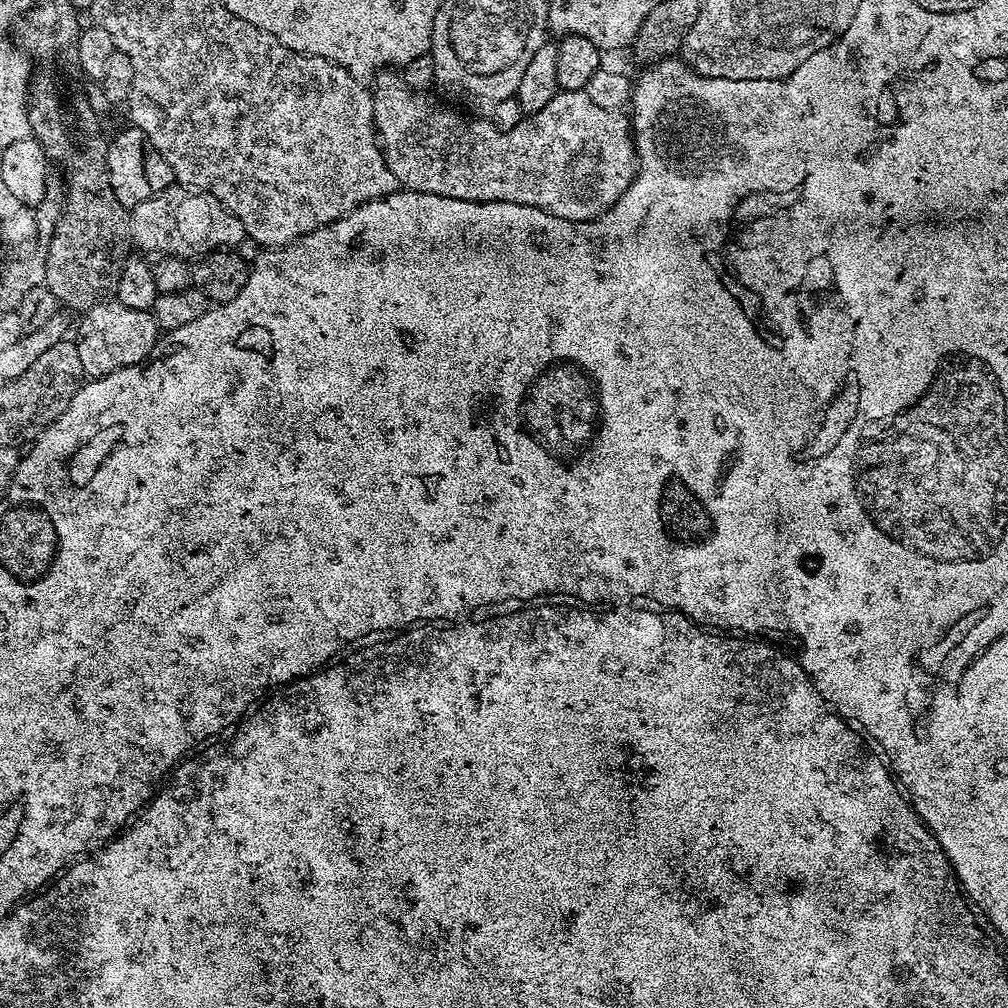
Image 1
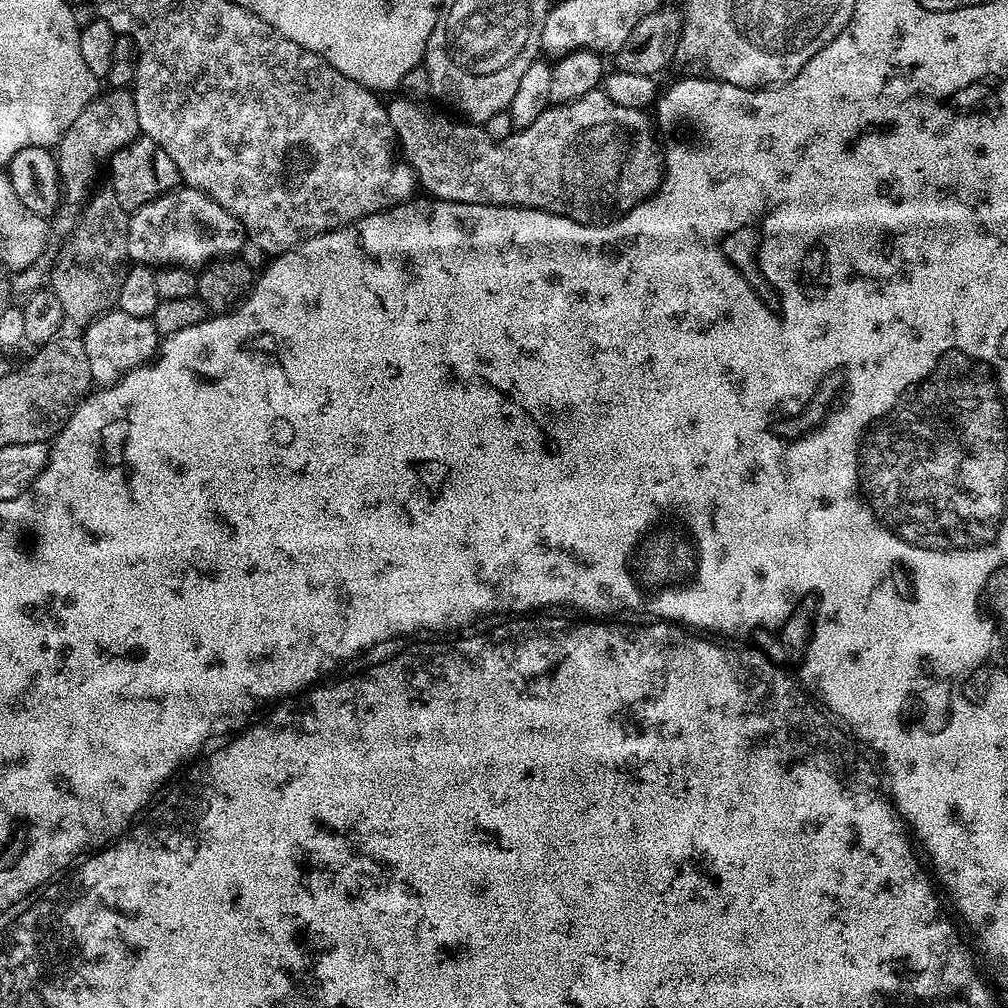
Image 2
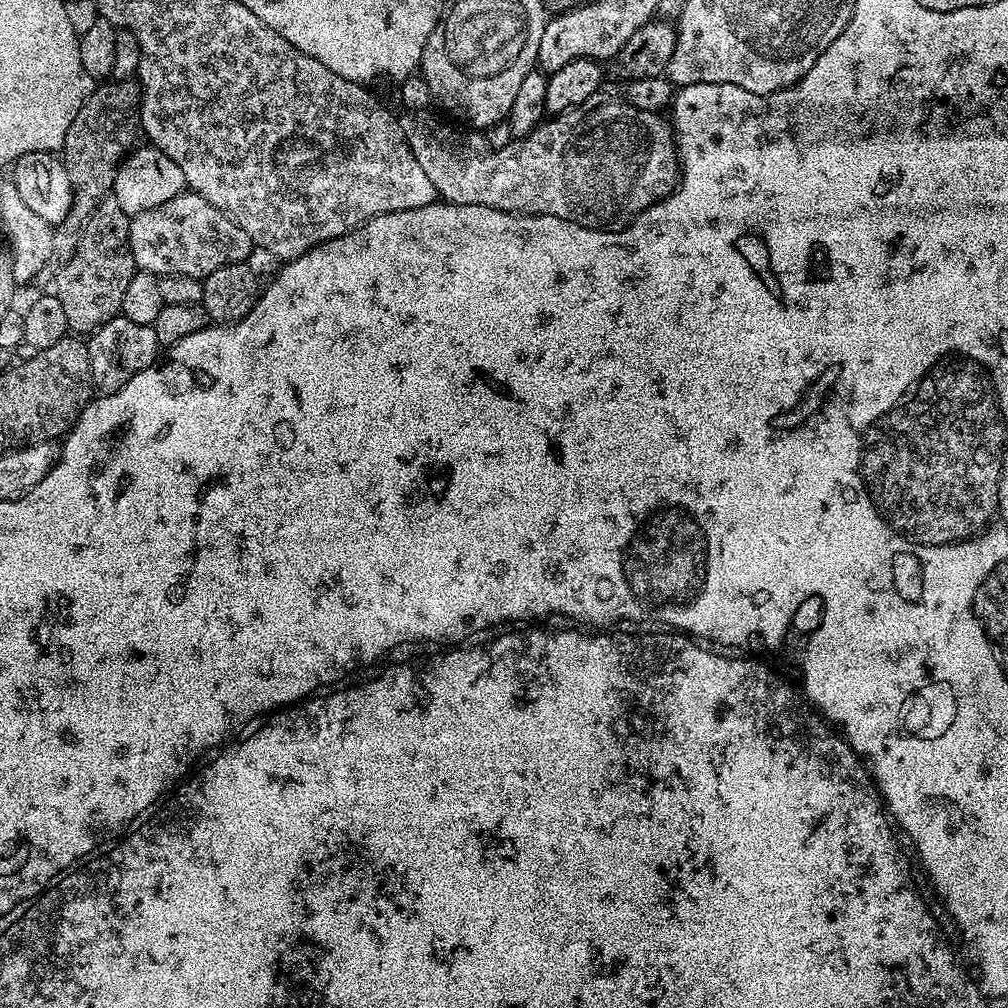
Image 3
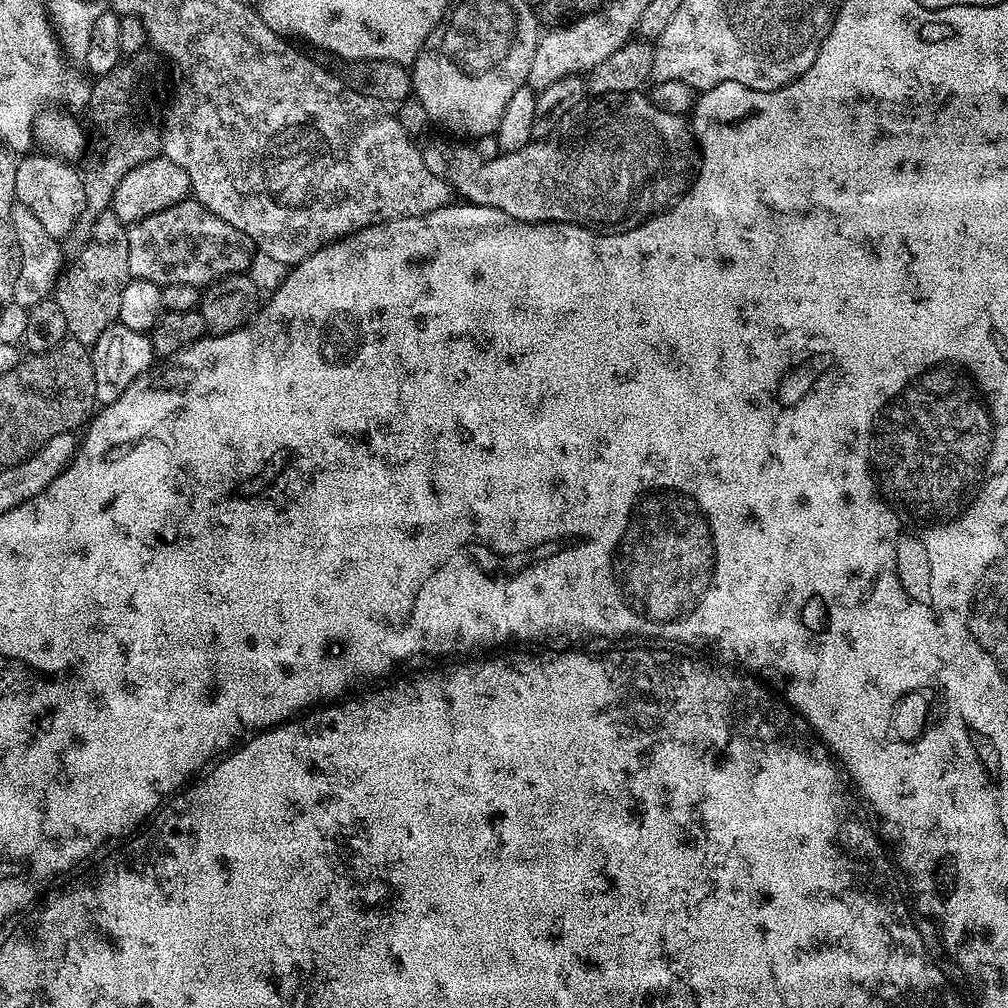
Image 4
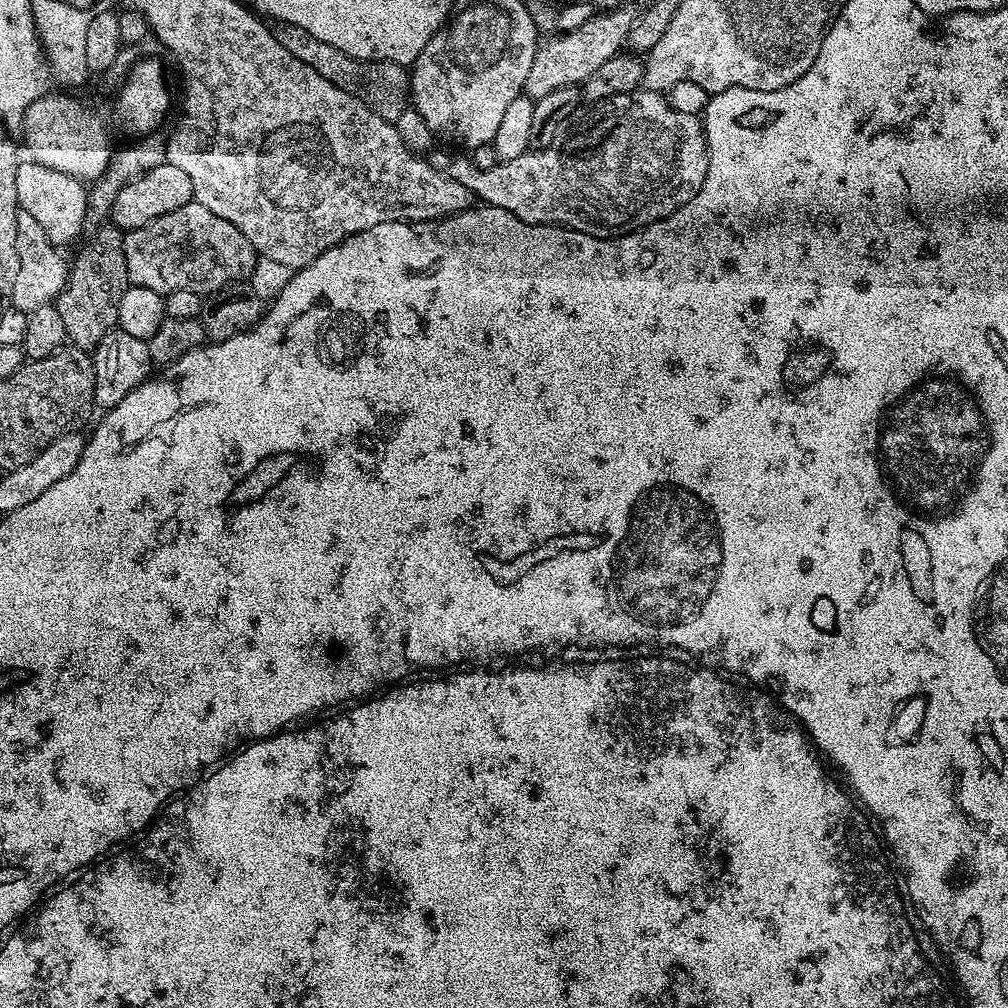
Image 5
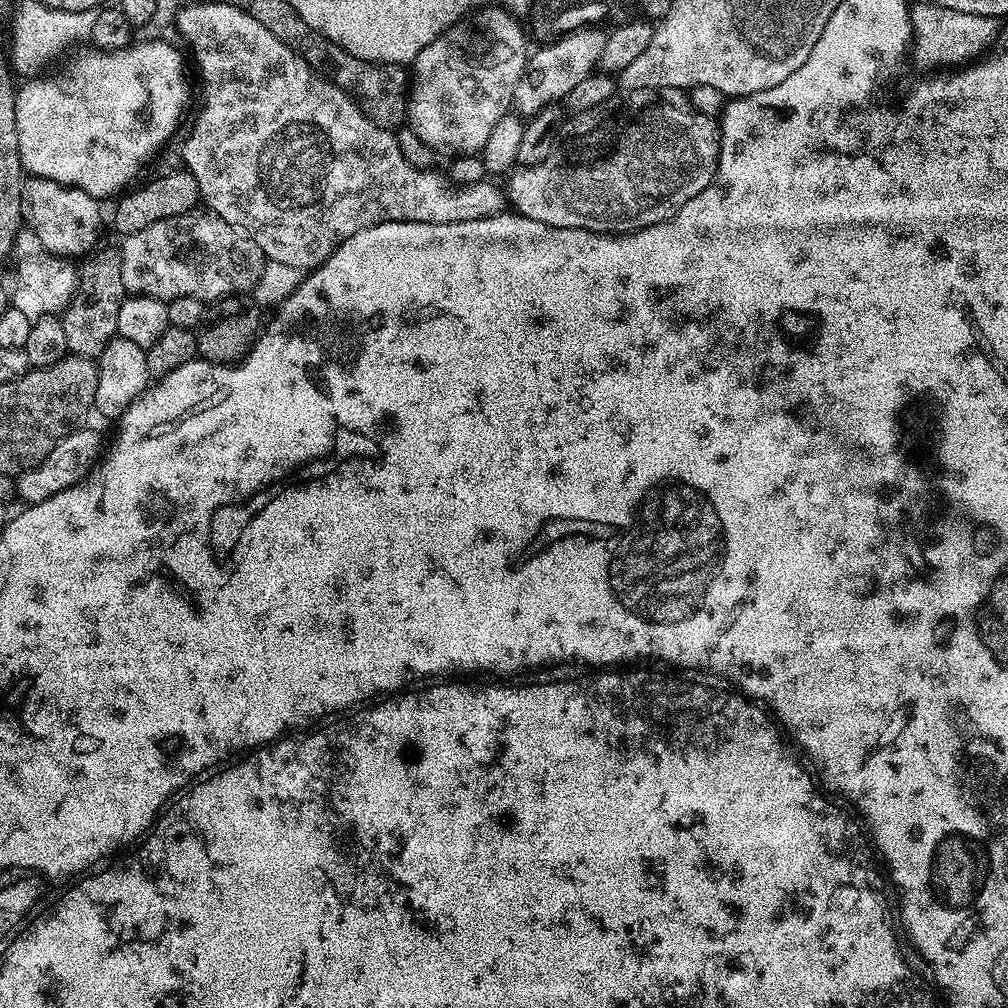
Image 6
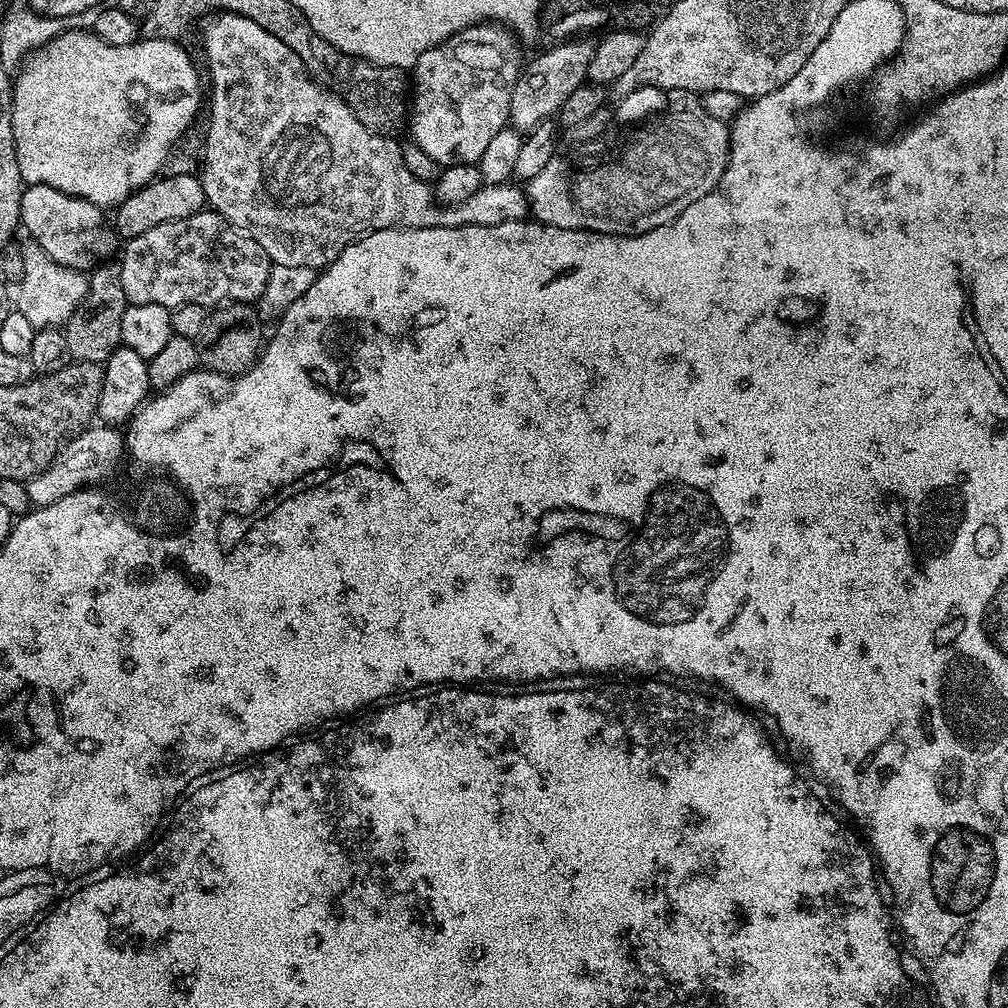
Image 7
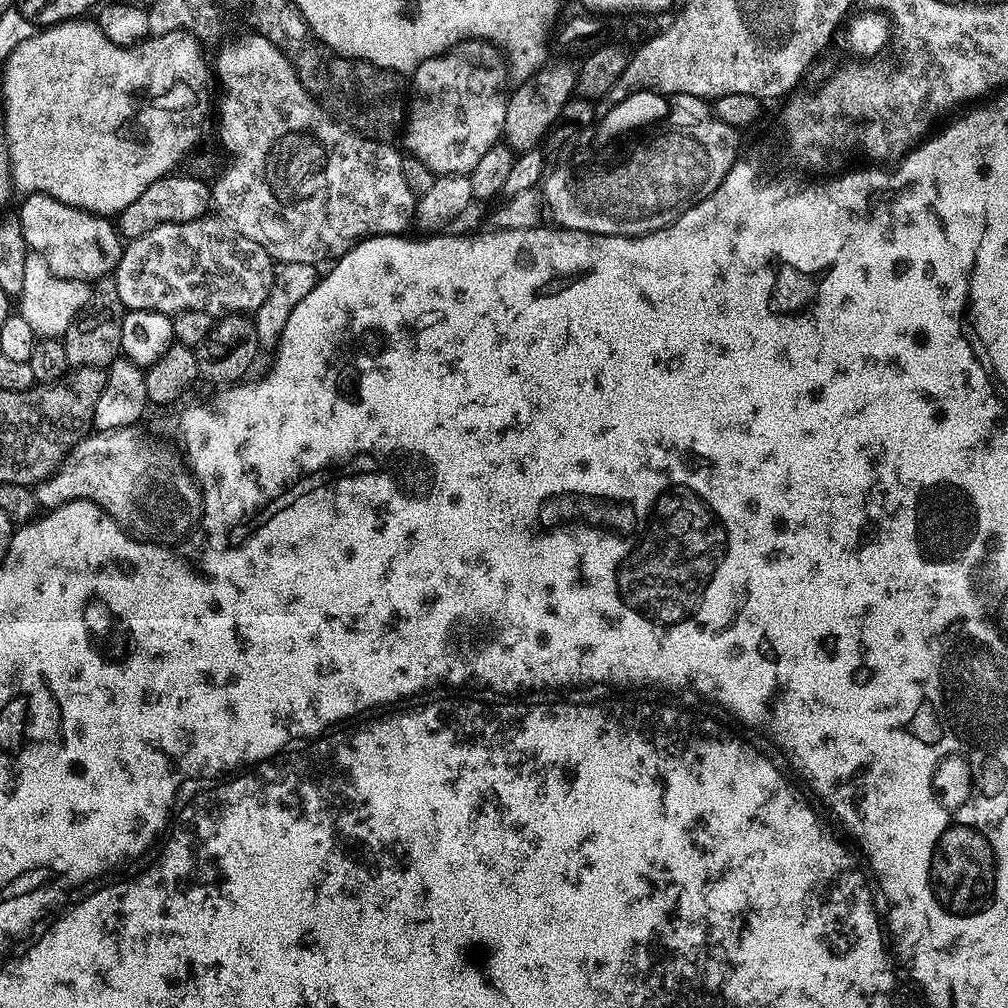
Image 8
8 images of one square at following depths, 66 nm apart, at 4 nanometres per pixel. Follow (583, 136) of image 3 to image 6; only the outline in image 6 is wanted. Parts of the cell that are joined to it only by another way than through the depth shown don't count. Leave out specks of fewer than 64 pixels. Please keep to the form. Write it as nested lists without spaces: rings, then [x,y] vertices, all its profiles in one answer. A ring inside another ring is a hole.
[[[656,104],[618,121],[608,136],[608,144],[601,148],[594,137],[584,136],[565,144],[563,141],[550,158],[542,162],[517,167],[507,177],[506,200],[519,215],[534,218],[534,222],[546,222],[546,226],[609,234],[637,232],[674,218],[690,198],[698,198],[716,177],[719,157],[720,130],[713,117],[693,112],[688,106],[675,108],[672,104]]]

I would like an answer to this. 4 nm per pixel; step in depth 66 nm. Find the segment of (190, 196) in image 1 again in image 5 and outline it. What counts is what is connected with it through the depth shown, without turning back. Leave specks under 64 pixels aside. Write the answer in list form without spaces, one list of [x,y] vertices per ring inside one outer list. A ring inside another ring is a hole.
[[[194,198],[186,206],[127,233],[124,253],[129,285],[154,290],[163,297],[174,290],[194,290],[194,294],[204,296],[228,284],[247,281],[258,259],[255,246],[238,226],[230,226],[226,218],[218,218]]]

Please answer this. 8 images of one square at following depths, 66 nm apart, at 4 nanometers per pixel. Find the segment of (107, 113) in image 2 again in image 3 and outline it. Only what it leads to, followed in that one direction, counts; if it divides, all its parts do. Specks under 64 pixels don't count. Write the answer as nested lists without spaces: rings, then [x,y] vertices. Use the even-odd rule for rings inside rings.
[[[109,81],[97,85],[79,110],[64,135],[62,159],[67,177],[73,190],[71,217],[68,217],[68,228],[64,232],[76,234],[79,224],[88,220],[89,214],[112,191],[117,166],[129,152],[135,149],[137,138],[142,129],[139,116],[140,85],[137,81]]]

